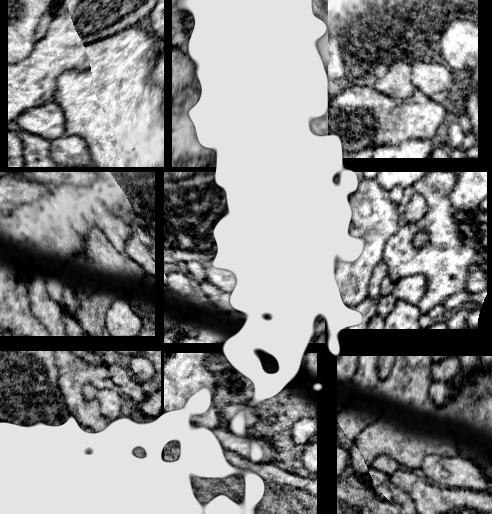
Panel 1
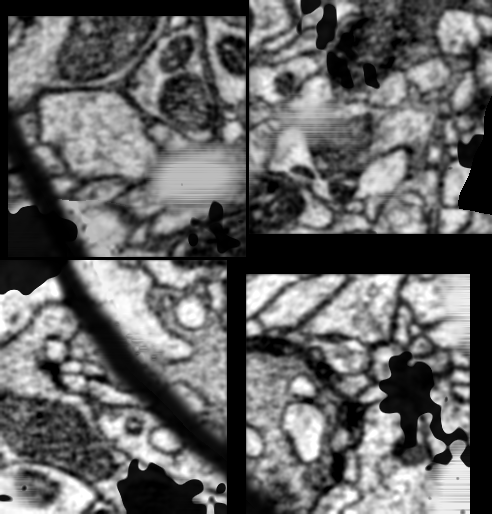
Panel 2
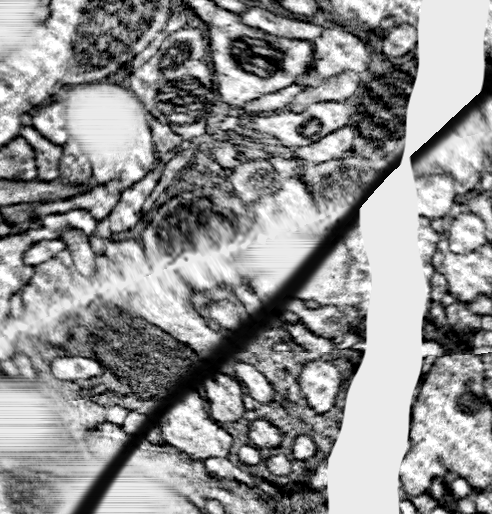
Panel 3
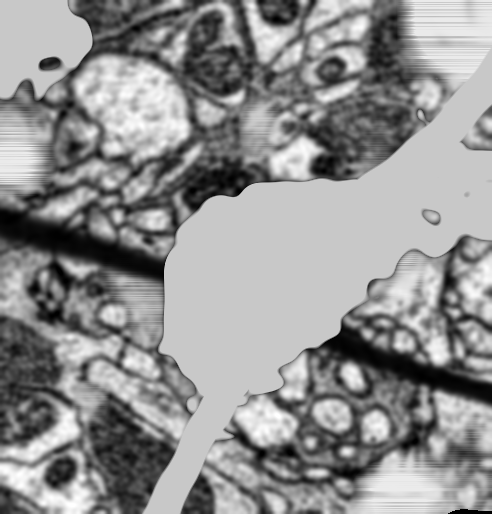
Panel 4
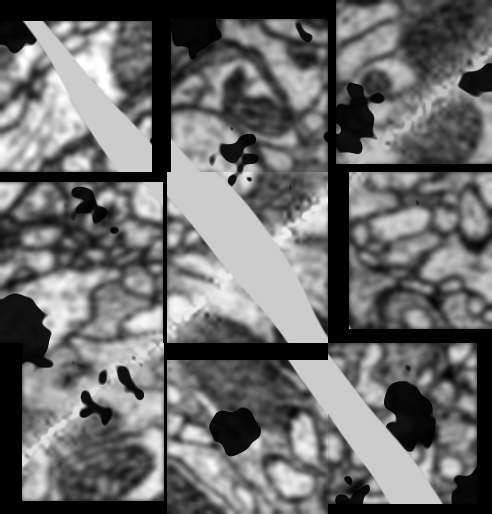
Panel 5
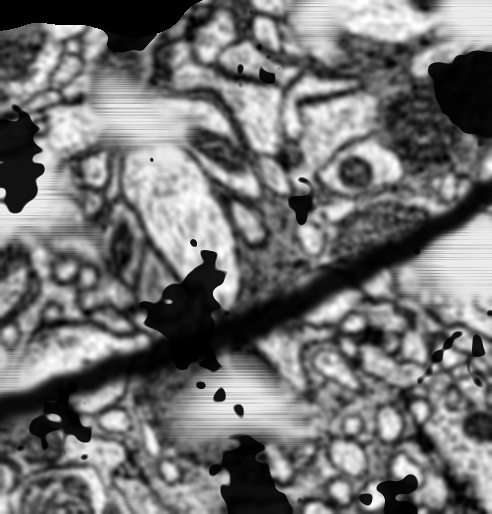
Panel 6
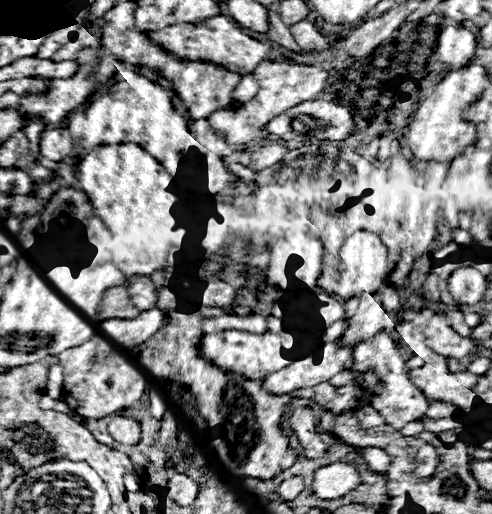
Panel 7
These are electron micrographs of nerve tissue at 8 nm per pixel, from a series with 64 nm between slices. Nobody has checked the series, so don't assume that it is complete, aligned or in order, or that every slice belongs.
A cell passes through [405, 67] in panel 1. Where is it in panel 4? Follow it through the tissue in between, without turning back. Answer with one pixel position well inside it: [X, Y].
[430, 98]

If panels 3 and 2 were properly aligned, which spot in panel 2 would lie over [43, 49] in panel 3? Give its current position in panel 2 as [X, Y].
[23, 67]

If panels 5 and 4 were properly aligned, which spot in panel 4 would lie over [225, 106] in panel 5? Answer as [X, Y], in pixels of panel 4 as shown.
[179, 62]

